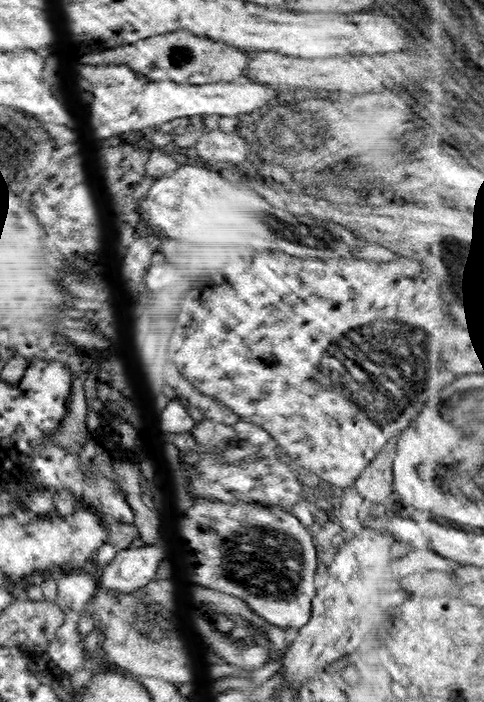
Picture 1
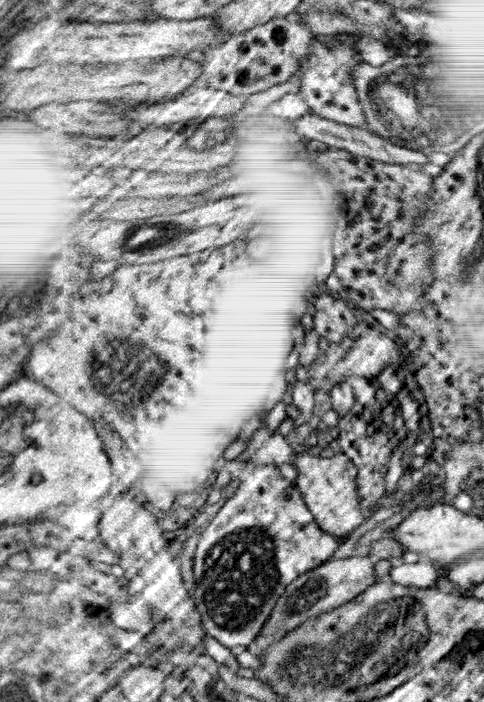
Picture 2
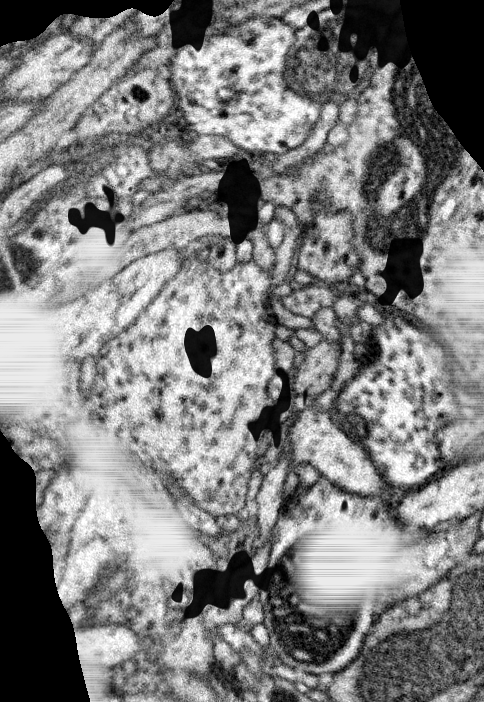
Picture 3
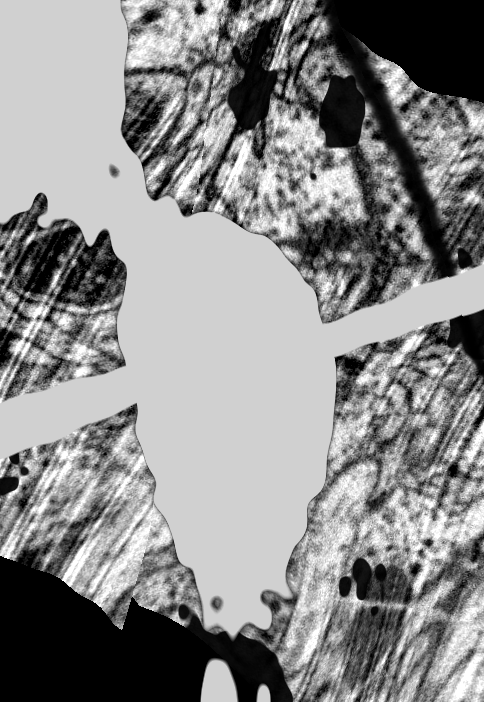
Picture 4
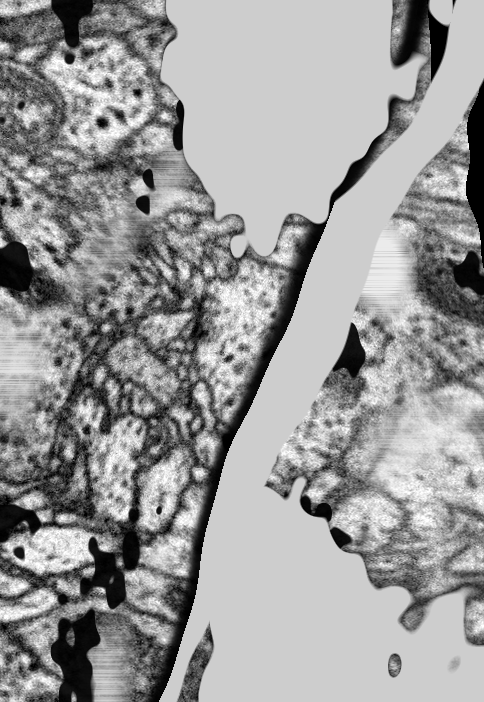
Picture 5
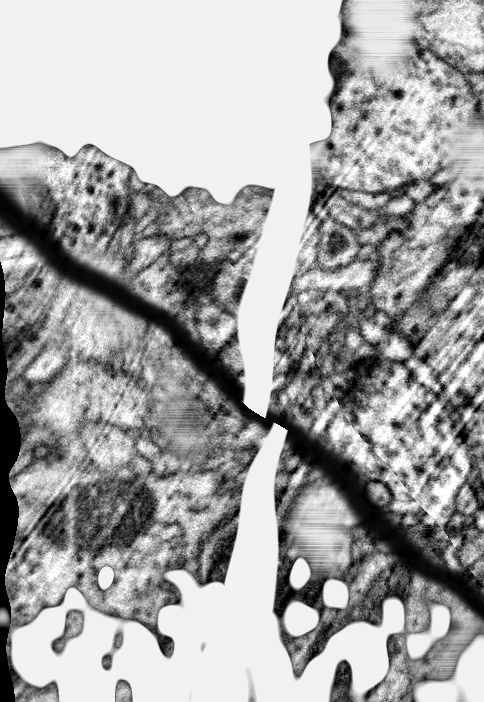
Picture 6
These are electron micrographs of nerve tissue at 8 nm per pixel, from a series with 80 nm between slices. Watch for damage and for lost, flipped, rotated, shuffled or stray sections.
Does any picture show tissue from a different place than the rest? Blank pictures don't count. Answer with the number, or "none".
none

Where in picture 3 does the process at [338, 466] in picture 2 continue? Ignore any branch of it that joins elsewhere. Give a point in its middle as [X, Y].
[312, 436]

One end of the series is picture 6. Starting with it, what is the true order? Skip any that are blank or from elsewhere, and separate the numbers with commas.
6, 4, 3, 5, 2, 1

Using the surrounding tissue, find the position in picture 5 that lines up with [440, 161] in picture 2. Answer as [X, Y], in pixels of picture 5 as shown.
[9, 165]

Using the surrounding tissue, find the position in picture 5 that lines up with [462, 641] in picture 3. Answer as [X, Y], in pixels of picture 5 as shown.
[147, 671]

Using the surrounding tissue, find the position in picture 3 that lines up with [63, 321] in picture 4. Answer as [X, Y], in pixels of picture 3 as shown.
[252, 609]

